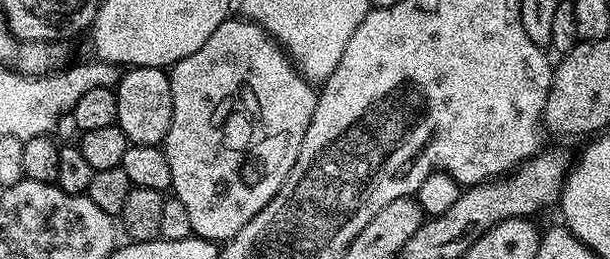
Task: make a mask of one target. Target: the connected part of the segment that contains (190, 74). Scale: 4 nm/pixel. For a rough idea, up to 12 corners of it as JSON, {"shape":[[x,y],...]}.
{"shape":[[227,19],[168,70],[163,148],[224,243],[283,187],[318,90]]}

